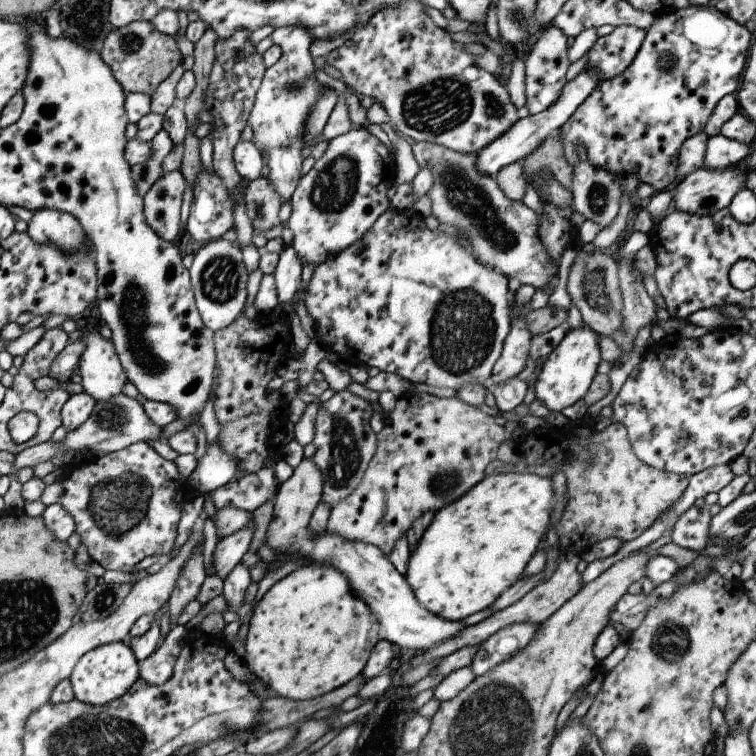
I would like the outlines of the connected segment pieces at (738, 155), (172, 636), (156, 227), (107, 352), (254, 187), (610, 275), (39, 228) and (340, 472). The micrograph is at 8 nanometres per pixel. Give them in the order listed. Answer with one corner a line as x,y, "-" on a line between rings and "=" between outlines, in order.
723,135
710,136
706,142
703,157
703,169
724,169
745,159
749,154
749,145
735,142
=
185,625
171,626
162,643
149,656
137,661
138,678
155,686
165,684
173,674
175,659
181,652
182,643
188,631
=
179,170
167,172
151,184
142,198
142,214
145,222
157,237
171,243
180,228
182,194
185,180
=
91,328
85,333
85,348
77,364
82,392
91,396
94,402
121,394
121,388
127,380
113,344
99,335
98,328
=
259,177
253,181
249,181
244,186
243,197
243,200
245,200
245,212
247,212
247,217
255,233
263,234
273,228
273,226
280,224
280,222
275,219
279,208
277,194
275,194
275,190
273,190
273,186
271,186
269,180
=
593,250
587,258
577,258
569,266
566,292
581,315
582,324
600,336
609,337
621,328
621,294
617,280
616,262
609,251
=
39,208
27,223
27,234
37,244
55,244
61,254
85,254
90,243
83,233
77,218
67,212
=
346,390
337,391
327,401
318,406
313,421
311,462
321,474
321,503
329,508
339,504
343,498
357,488
365,467
375,452
375,433
369,426
369,418
374,412
371,404

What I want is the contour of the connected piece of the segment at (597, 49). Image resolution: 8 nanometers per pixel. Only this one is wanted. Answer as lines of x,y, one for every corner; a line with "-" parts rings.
619,25
610,34
597,37
588,50
589,57
583,69
591,67
598,80
605,82
621,74
637,54
645,33
633,25

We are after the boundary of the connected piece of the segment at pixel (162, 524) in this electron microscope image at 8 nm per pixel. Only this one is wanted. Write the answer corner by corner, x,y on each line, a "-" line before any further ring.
136,442
121,450
97,457
89,464
65,468
60,483
63,493
57,504
63,506
73,522
73,532
79,535
79,544
86,548
89,561
97,562
104,570
132,572
133,566
145,556
161,556
163,559
173,550
177,525
184,505
176,499
185,482
173,461
167,461
146,442

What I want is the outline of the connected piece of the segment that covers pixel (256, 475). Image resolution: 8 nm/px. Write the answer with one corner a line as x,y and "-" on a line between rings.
262,468
257,472
240,475
211,492
211,500
215,512
233,506
239,510
252,513
263,502
273,498
278,488
277,480
273,478
272,468

